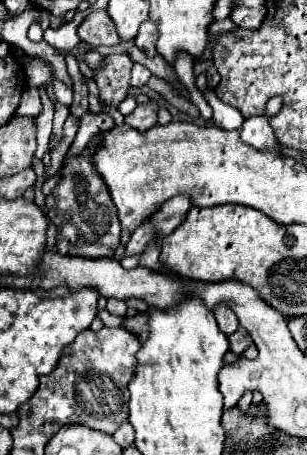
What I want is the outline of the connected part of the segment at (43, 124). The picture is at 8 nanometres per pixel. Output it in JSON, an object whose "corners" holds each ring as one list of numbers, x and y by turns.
{"corners":[[44,86,39,87,39,93,42,103,42,111,35,120,37,125,37,150,35,152,35,157,37,159,43,159,45,153,48,151,48,143,52,133,54,103,47,96]]}

